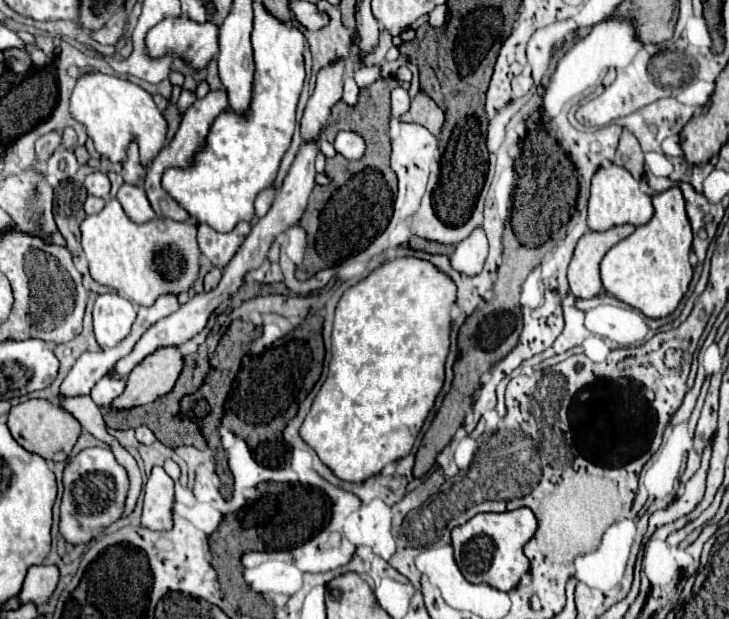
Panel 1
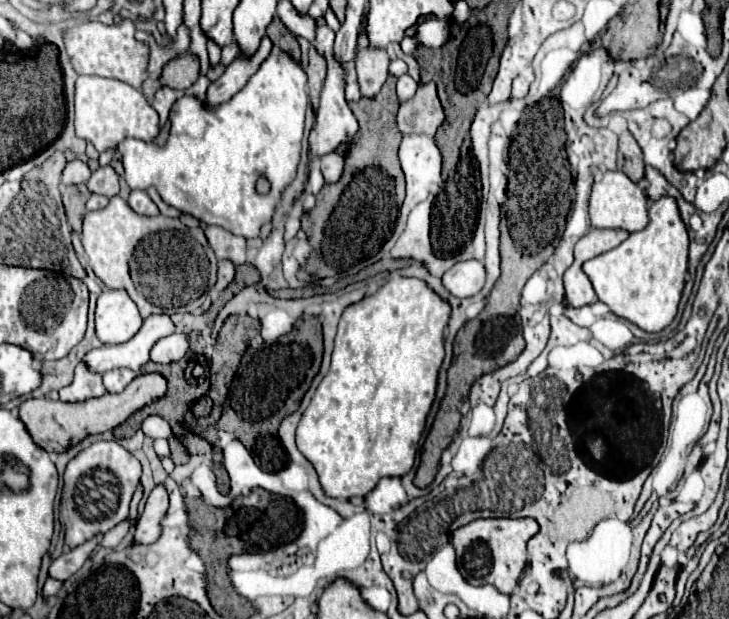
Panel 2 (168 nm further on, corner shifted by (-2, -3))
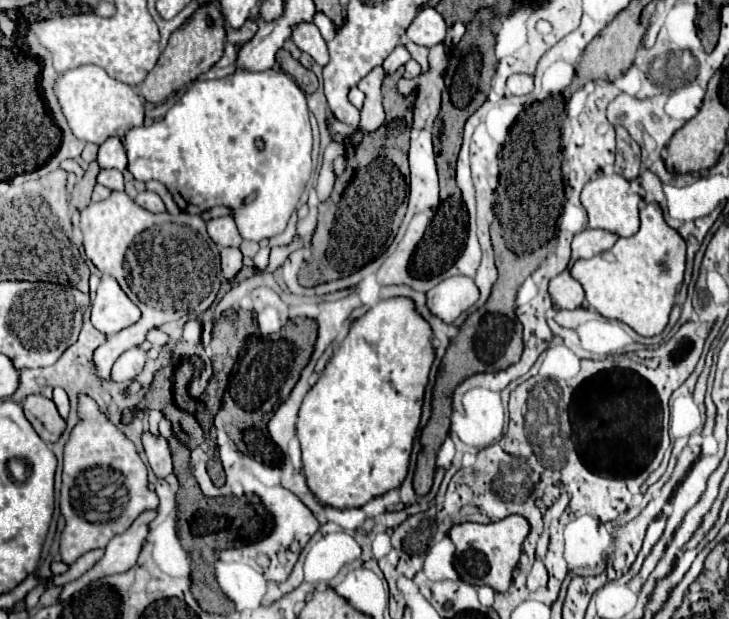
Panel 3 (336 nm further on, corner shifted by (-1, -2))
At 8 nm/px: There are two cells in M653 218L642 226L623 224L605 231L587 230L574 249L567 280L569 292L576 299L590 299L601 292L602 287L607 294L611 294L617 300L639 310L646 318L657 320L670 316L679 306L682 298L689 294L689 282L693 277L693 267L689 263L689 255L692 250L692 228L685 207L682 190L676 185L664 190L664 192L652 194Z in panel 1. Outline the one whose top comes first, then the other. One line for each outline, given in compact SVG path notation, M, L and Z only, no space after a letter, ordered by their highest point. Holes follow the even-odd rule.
M676 185L664 190L664 192L652 194L653 218L643 224L636 226L630 236L612 246L607 254L603 256L599 265L599 275L602 287L607 294L611 294L617 300L625 302L626 305L639 310L646 318L657 320L670 316L679 306L682 298L689 294L689 282L693 277L693 267L689 263L689 255L692 250L692 228L685 207L682 190Z
M623 224L605 231L587 230L581 236L567 270L569 292L576 299L590 299L601 292L599 265L603 256L612 246L630 236L634 230L635 226Z

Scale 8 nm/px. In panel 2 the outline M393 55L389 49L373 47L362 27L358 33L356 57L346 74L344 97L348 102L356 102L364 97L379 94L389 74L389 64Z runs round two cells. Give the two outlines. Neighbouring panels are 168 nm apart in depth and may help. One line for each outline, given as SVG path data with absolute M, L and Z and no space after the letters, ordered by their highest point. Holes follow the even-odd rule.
M362 27L358 33L356 57L353 62L361 94L375 97L379 94L389 74L393 55L389 49L373 47Z
M350 67L346 74L346 86L344 88L344 97L348 102L356 102L361 99L362 94L358 84L355 67Z

